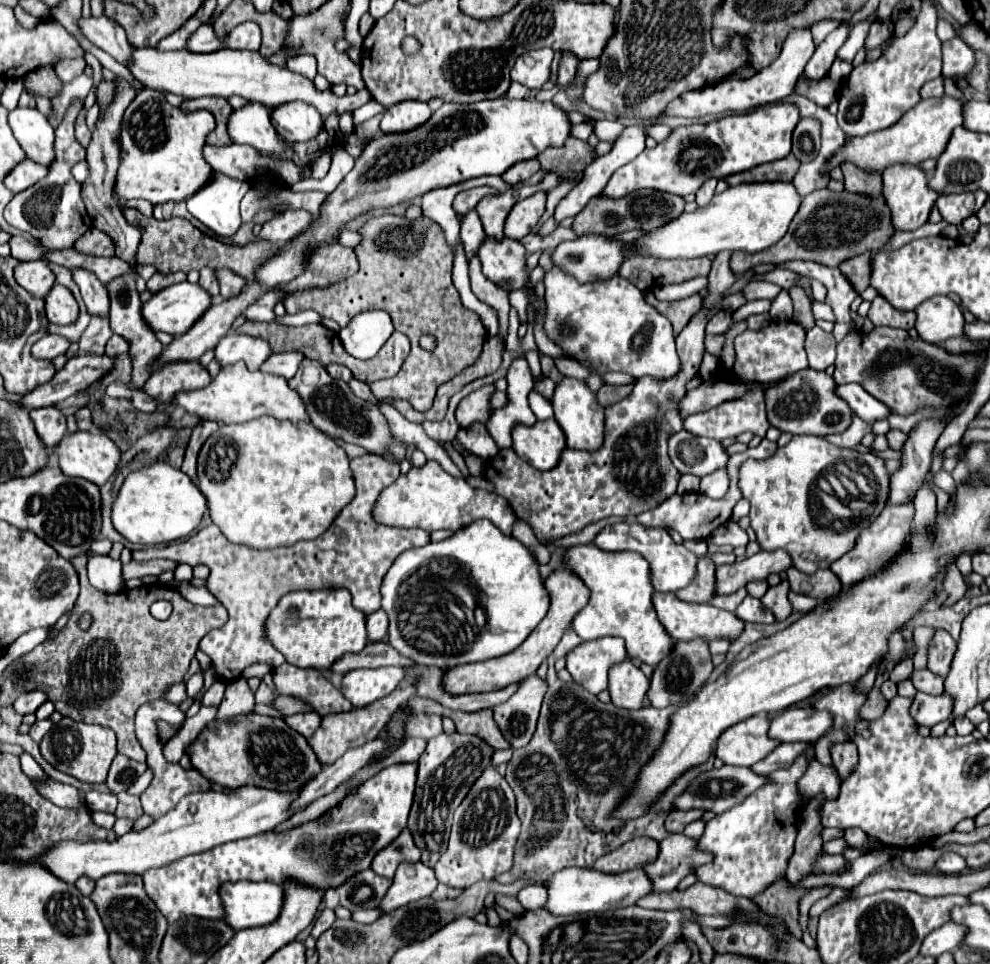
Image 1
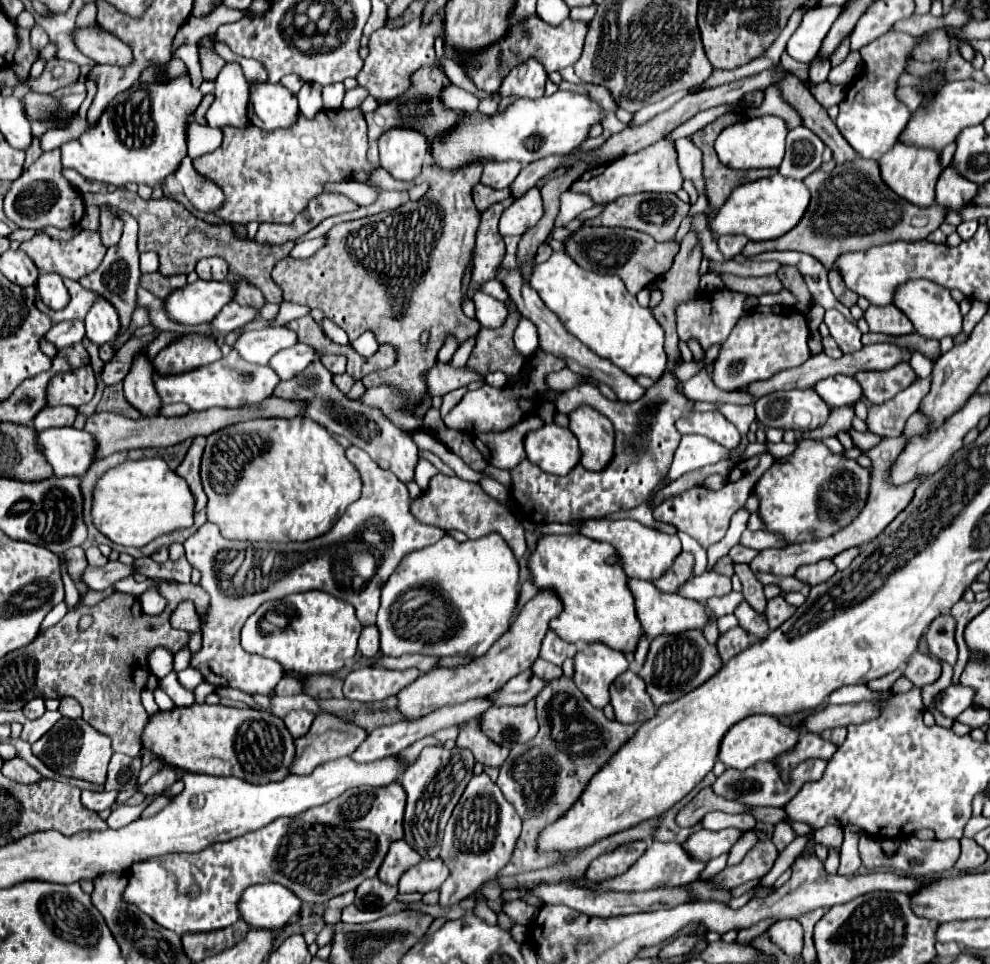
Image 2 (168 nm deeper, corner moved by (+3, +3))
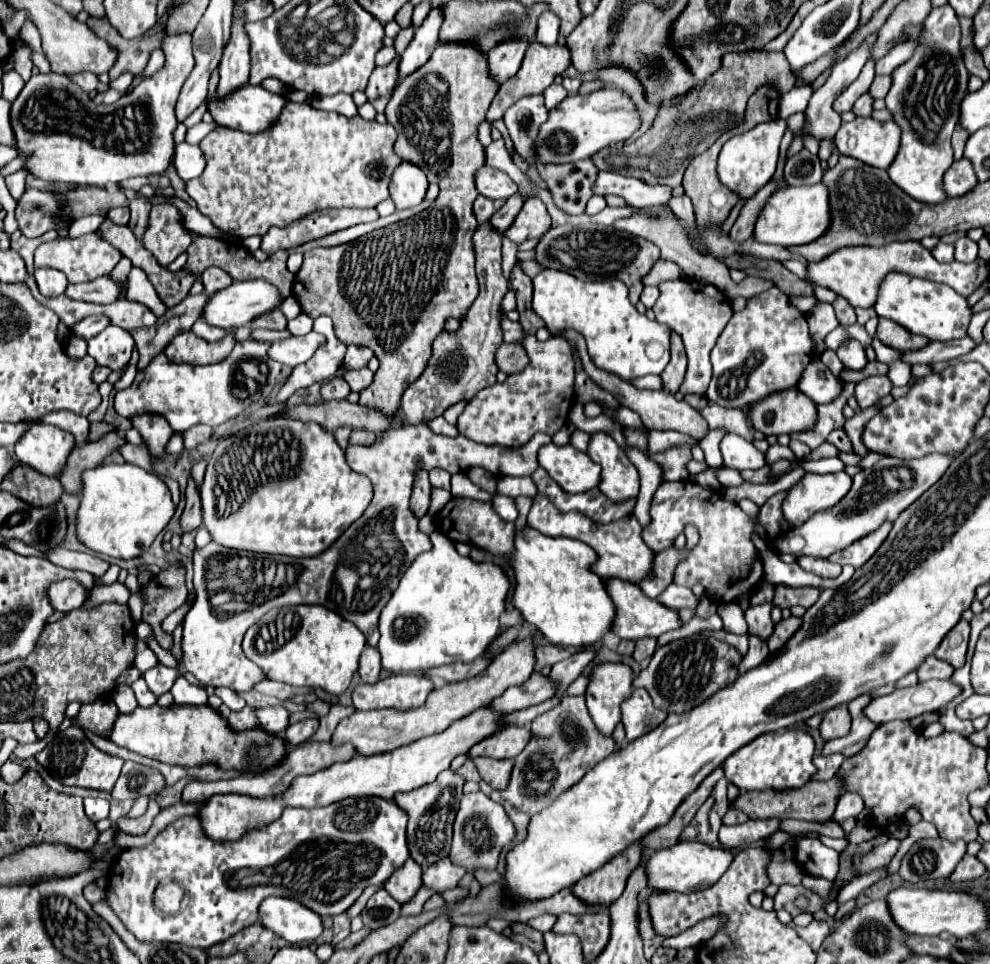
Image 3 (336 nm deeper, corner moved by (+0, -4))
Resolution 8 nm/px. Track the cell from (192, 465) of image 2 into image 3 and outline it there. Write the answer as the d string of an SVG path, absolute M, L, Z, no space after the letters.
M189 476L187 488L185 488L185 508L181 514L181 528L183 528L183 532L197 530L201 526L201 522L203 522L203 508L201 508L199 490L197 490L193 476Z

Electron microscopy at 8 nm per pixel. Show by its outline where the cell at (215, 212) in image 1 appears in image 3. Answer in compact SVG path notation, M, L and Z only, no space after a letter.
M187 142L175 146L175 160L173 160L177 174L181 180L191 180L193 176L199 176L205 168L205 158L199 146L191 146Z

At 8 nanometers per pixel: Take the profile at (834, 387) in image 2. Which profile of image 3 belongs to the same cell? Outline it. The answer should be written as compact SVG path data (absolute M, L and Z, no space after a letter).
M813 360L801 374L797 388L803 390L815 404L829 404L843 392L843 380L839 380L821 360Z

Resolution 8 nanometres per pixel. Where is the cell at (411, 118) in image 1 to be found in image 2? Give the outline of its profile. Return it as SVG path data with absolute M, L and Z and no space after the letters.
M388 131L380 137L380 167L398 181L416 181L426 161L426 139L418 131Z

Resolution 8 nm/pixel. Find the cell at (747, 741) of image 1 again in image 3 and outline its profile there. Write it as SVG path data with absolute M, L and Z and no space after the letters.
M777 730L775 734L761 734L755 742L741 746L735 754L731 754L723 762L723 770L729 782L733 782L741 790L785 790L799 788L809 782L815 774L815 766L811 762L815 754L813 738L803 730Z

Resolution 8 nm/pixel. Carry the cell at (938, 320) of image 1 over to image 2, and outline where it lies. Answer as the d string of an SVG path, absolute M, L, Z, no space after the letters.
M910 279L908 283L898 285L892 303L912 321L916 333L920 333L922 337L940 341L942 337L956 337L958 333L962 333L962 315L958 303L952 299L946 287L940 287L934 281Z

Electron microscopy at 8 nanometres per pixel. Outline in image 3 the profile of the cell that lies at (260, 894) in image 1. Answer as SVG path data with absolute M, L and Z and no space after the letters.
M289 898L263 900L259 906L259 922L289 944L309 944L323 930L319 914Z

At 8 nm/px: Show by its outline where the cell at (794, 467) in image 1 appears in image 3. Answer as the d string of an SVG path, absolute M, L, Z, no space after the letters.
M807 472L795 486L785 492L783 516L791 528L801 526L819 510L827 510L841 502L851 490L851 476L837 474L813 474Z

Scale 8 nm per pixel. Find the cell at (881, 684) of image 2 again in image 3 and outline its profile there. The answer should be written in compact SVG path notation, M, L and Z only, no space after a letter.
M863 694L863 696L849 702L849 712L851 712L851 718L853 718L851 732L847 736L843 736L843 738L835 738L835 740L825 742L825 746L823 746L823 750L819 754L843 754L845 758L849 758L849 756L857 754L865 746L869 734L877 728L877 724L863 718L863 712L861 712L869 702L871 702L869 694Z

